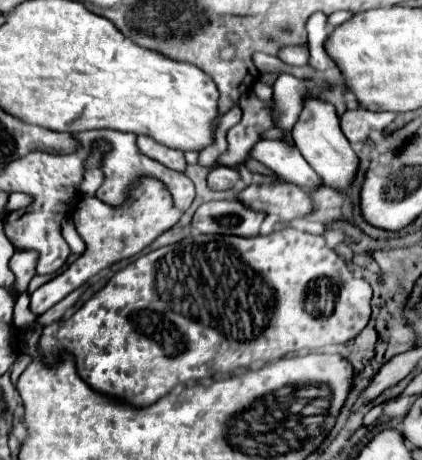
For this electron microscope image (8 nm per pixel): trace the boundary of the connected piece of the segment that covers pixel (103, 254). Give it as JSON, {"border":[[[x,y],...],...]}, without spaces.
{"border":[[[143,179],[137,185],[133,185],[131,199],[121,207],[111,207],[99,199],[83,197],[77,203],[73,219],[75,219],[75,227],[79,235],[87,243],[85,253],[73,265],[69,265],[63,273],[59,273],[57,277],[41,285],[35,293],[31,293],[31,311],[35,315],[43,315],[49,307],[53,307],[63,297],[67,297],[71,291],[81,287],[89,277],[97,275],[101,269],[113,265],[115,261],[133,257],[139,251],[143,251],[161,233],[171,229],[179,221],[179,217],[181,217],[181,211],[173,207],[169,191],[165,191],[161,181],[153,181],[153,179]]]}

